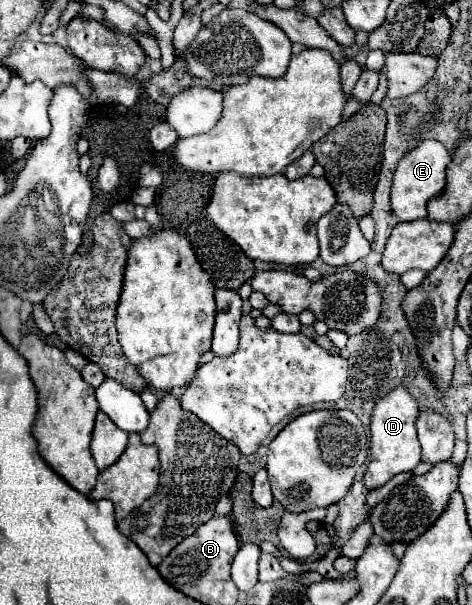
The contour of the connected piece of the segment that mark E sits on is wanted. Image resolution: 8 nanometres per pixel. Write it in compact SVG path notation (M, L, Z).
M424 140L420 142L412 152L408 152L394 174L394 186L392 186L392 210L396 216L404 222L412 222L418 218L426 218L426 206L428 200L434 196L440 196L446 186L446 166L450 162L452 154L438 142L438 140Z

